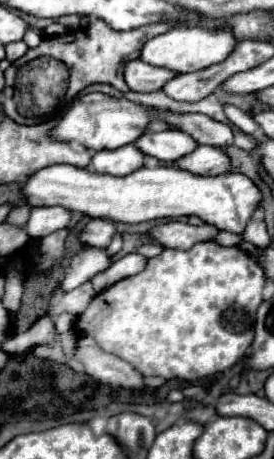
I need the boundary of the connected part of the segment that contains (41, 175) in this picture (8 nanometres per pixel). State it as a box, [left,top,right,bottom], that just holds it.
[22,165,258,233]

